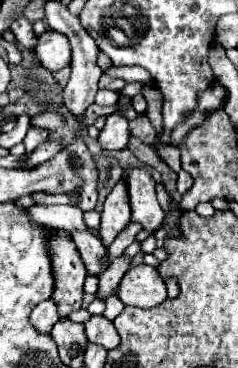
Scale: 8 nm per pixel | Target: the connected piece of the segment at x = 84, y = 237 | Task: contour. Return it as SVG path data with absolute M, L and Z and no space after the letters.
M73 229L69 235L71 235L71 239L73 239L73 243L75 243L85 267L87 267L87 271L91 275L101 275L111 263L103 243L89 229L83 229L83 231Z

